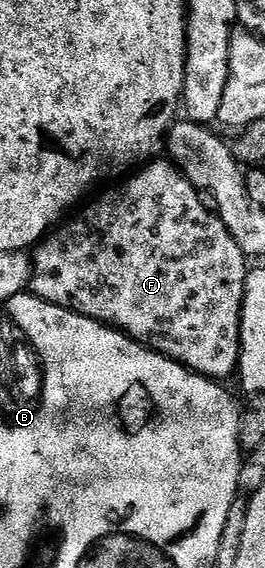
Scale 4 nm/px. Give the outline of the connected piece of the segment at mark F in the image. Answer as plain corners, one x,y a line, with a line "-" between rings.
151,160
141,171
127,176
125,180
118,183
123,183
123,185
118,185
115,189
100,194
83,213
75,212
69,220
59,224
49,236
33,246
34,266
32,267
29,292
56,307
64,307
73,313
91,317
93,321
99,321
102,325
108,325
111,329
118,330
119,333
125,333
133,341
138,341
146,348
180,363
186,369
192,370
193,373
199,373
201,377
209,377
212,381
222,383
227,380
225,377
230,377
237,371
238,360
243,360
244,357
242,352
242,304
246,290
248,258
240,251
236,239
232,237
228,227
224,227
217,212
207,204
203,194
195,189
194,184
182,174
182,170
169,160
158,160

